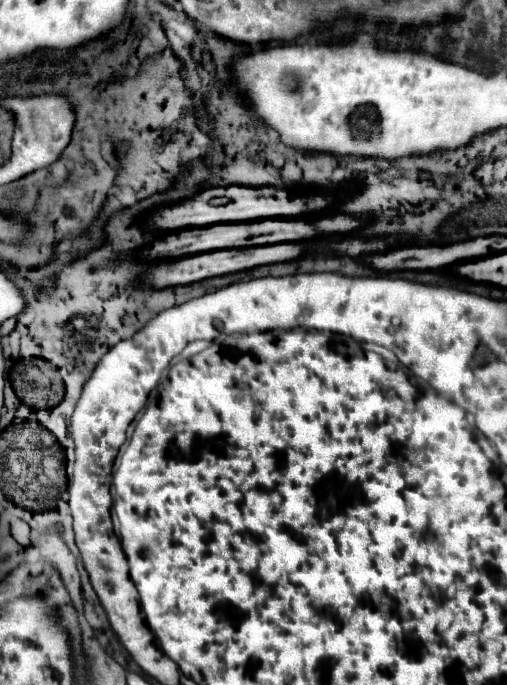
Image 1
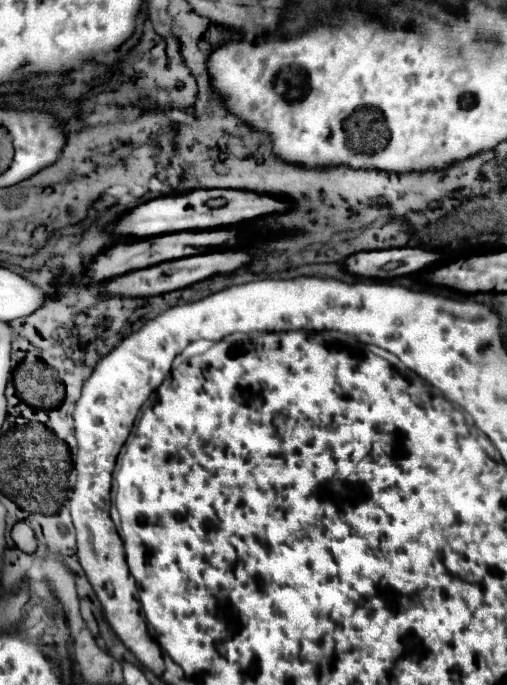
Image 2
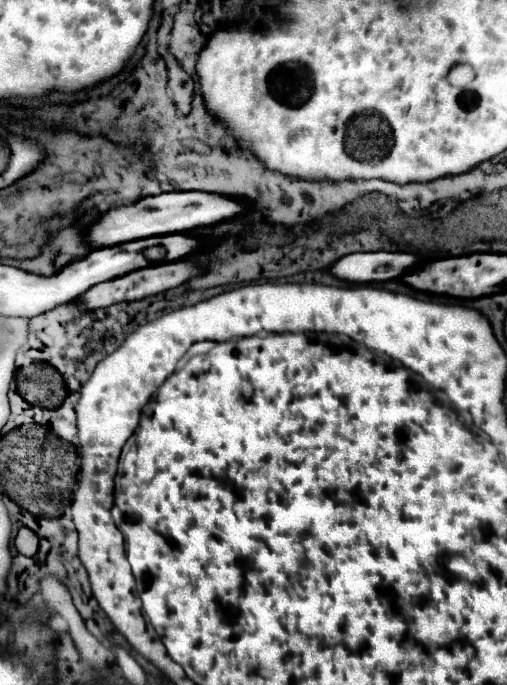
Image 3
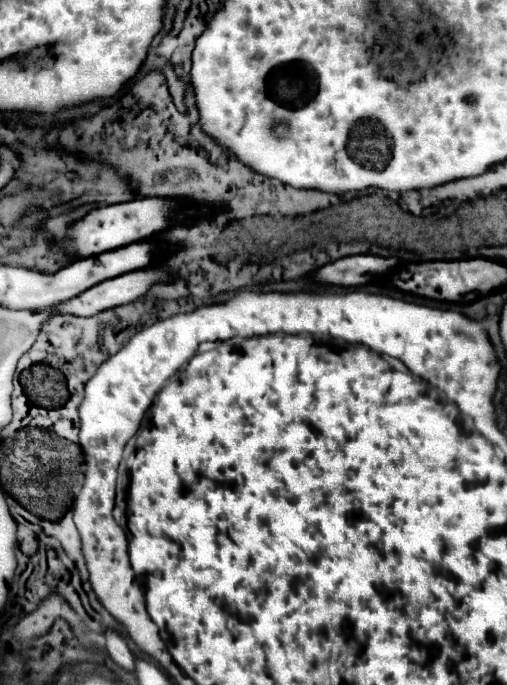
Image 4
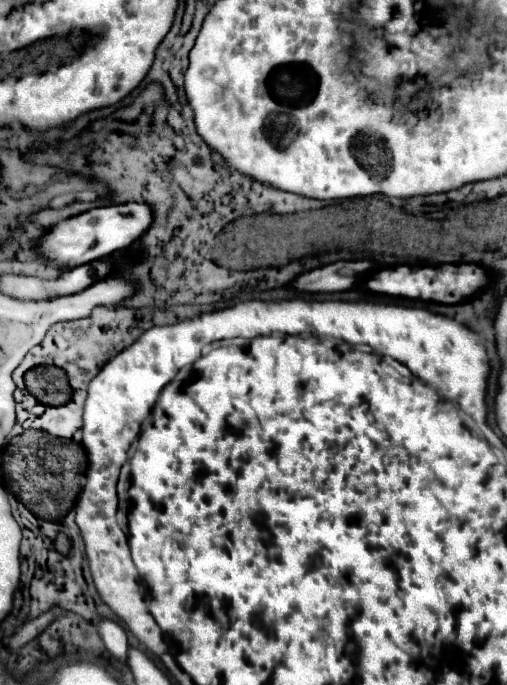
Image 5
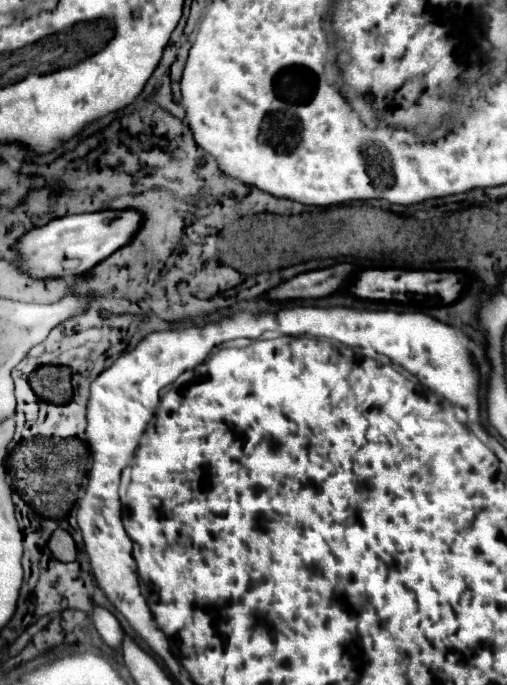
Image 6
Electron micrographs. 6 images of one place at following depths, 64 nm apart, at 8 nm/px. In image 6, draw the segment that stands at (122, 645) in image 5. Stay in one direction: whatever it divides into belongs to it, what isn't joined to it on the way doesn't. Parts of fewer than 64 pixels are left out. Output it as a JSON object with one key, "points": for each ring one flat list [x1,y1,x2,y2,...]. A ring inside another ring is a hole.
{"points":[[94,608,94,614,92,614,92,620,94,620,94,626,96,630,100,632,102,640,110,646,110,648,122,648,122,642,124,642,124,632,120,628,120,622,104,608]]}

